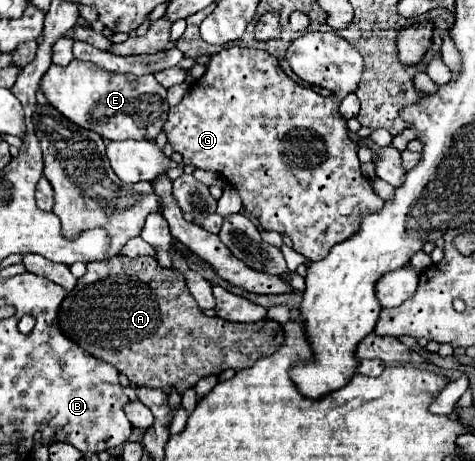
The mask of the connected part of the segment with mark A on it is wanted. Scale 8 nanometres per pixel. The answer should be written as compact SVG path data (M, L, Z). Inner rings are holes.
M113 256L105 262L87 264L85 276L77 280L77 286L61 304L59 326L67 338L75 340L91 356L113 364L121 374L129 378L133 386L161 388L167 394L171 392L171 388L177 388L177 392L183 394L187 388L193 388L201 378L221 374L227 368L235 372L251 368L259 358L271 356L275 350L279 350L285 340L283 326L273 320L235 324L225 322L217 316L203 316L191 292L187 290L185 276L175 268L159 266L159 262L151 256Z

